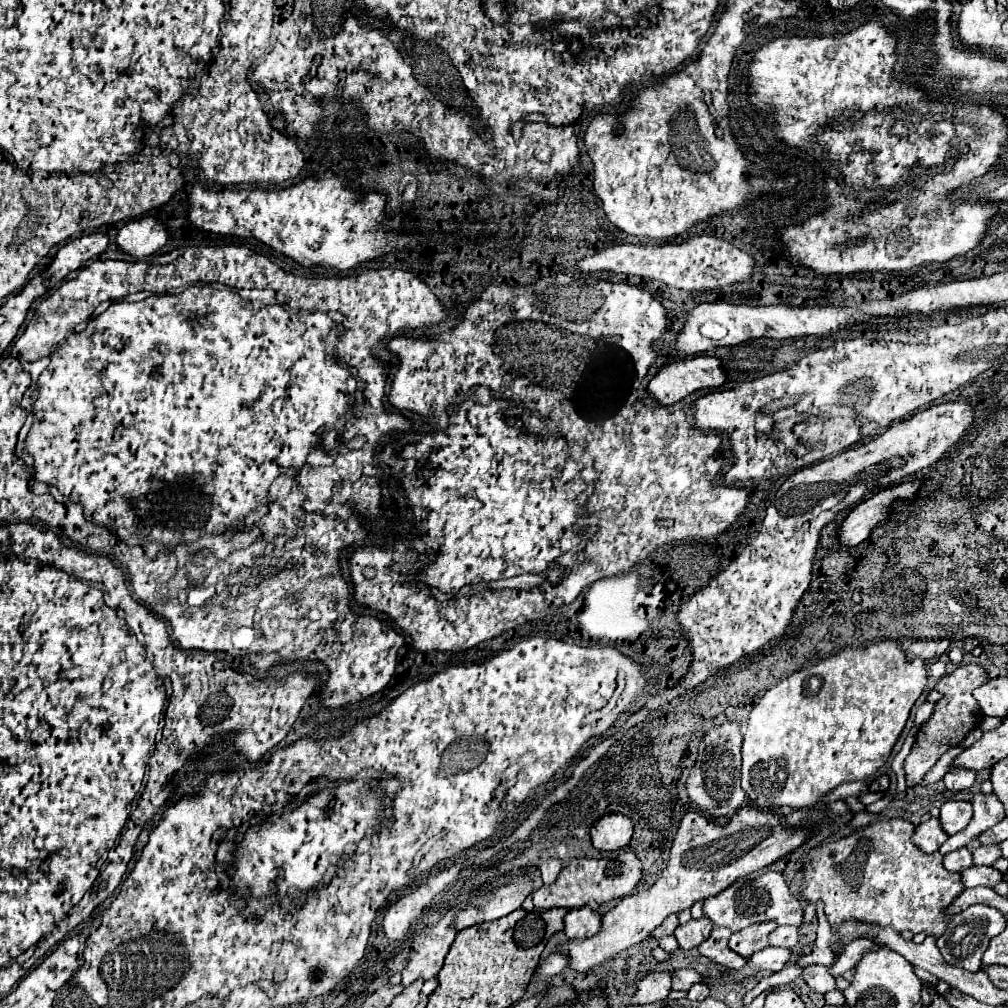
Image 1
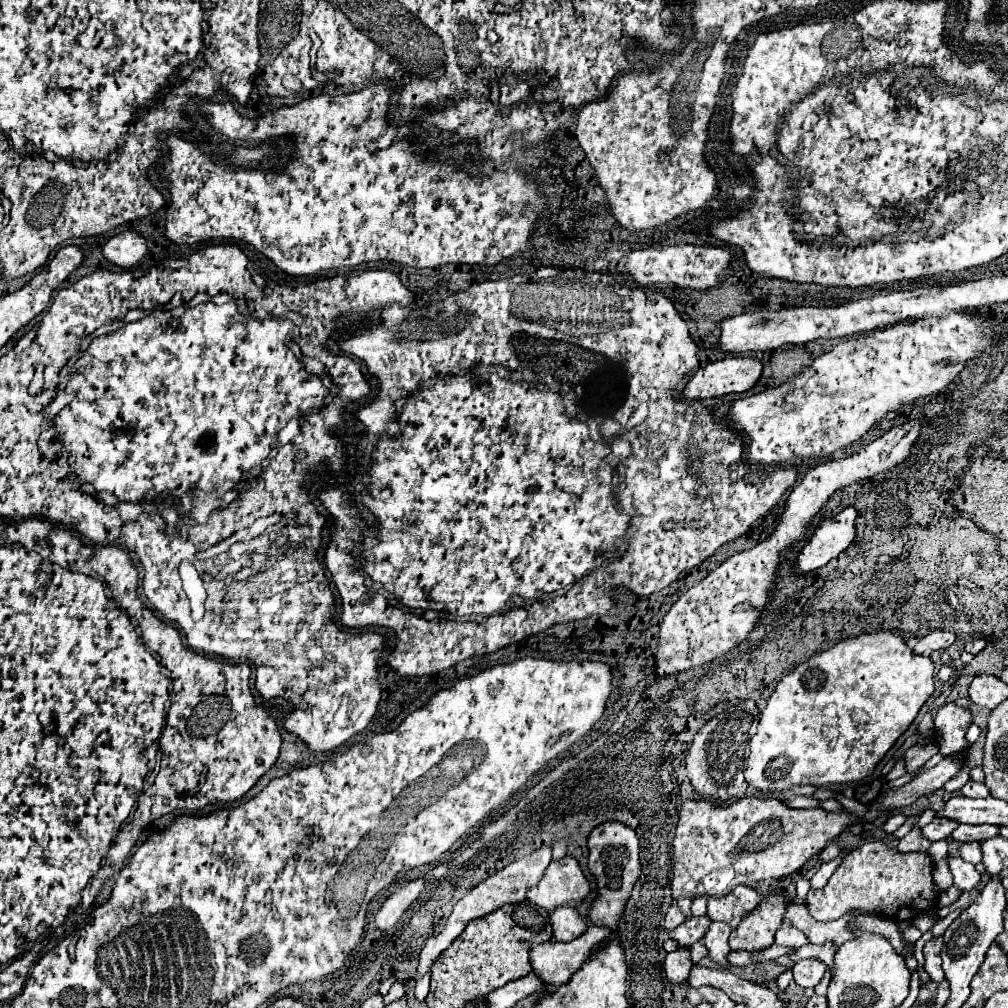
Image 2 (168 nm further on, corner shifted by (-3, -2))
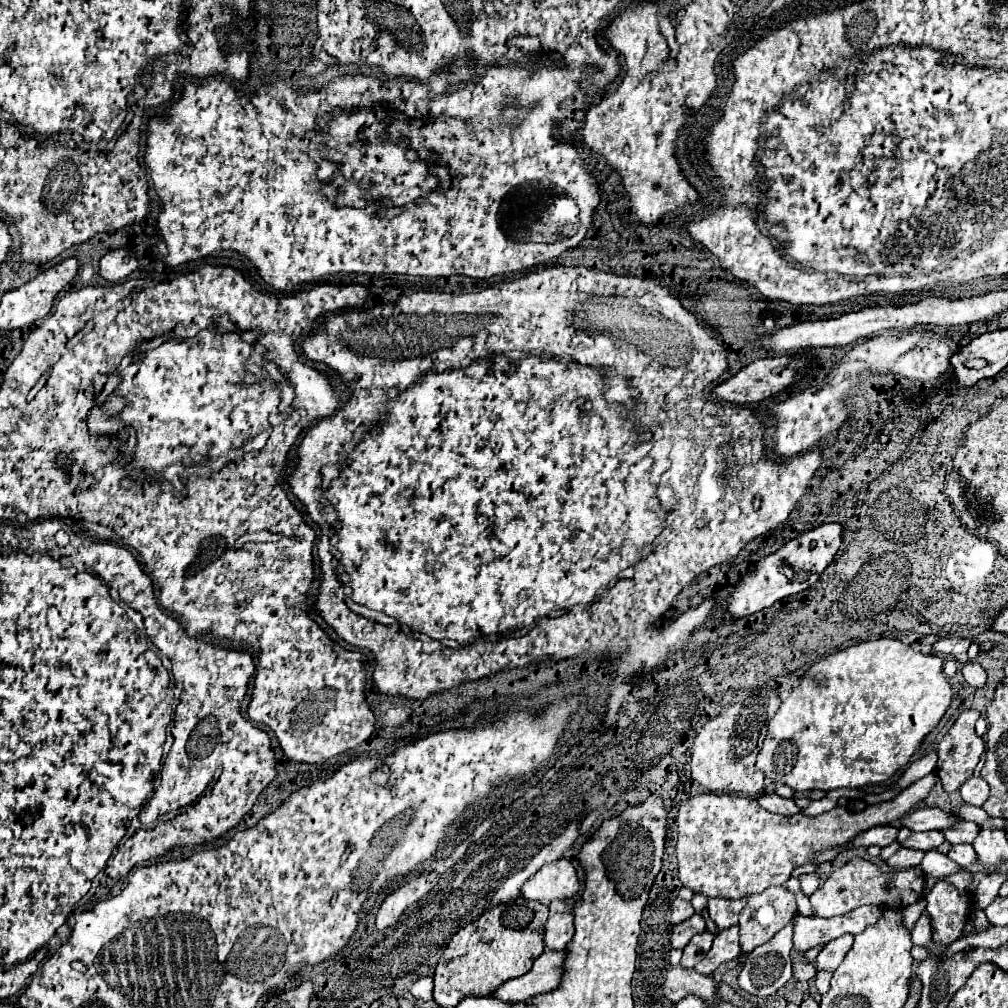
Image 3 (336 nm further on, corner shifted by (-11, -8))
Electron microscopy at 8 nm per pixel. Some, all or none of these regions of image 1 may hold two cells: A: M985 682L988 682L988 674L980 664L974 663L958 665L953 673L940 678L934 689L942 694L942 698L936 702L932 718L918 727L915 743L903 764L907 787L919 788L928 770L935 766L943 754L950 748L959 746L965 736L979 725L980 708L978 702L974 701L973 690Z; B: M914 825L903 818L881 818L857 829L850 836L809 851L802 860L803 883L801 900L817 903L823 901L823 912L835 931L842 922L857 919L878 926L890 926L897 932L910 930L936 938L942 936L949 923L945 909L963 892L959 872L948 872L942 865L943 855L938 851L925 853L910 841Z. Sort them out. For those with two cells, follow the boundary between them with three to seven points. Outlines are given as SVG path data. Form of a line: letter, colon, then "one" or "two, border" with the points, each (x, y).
A: one
B: one

